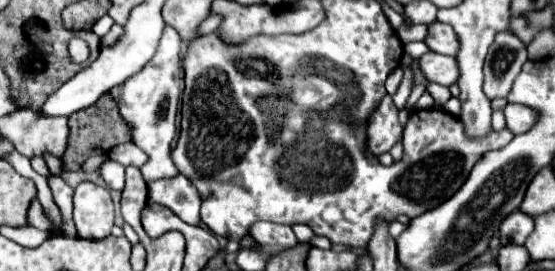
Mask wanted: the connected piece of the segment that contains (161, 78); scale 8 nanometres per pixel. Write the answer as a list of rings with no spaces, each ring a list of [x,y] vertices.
[[[167,25],[153,59],[139,73],[129,77],[121,85],[115,85],[109,91],[111,99],[119,107],[121,119],[131,129],[133,143],[137,143],[149,155],[149,161],[141,167],[141,175],[149,181],[175,177],[179,173],[171,159],[171,143],[177,133],[177,109],[179,109],[179,97],[183,91],[181,53],[183,53],[181,37],[173,27]]]

